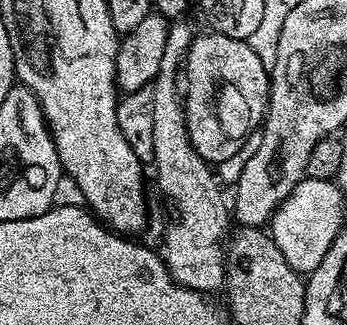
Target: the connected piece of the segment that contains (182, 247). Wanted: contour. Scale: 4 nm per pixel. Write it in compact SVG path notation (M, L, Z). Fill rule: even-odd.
M185 21L174 22L167 33L161 71L151 83L155 97L155 106L151 109L151 137L155 140L151 170L157 174L162 197L169 199L173 210L173 220L165 231L165 267L175 283L209 297L214 294L212 291L220 292L225 286L225 242L231 231L231 207L221 196L223 187L214 168L191 145L185 124L179 72L194 38L195 31Z

